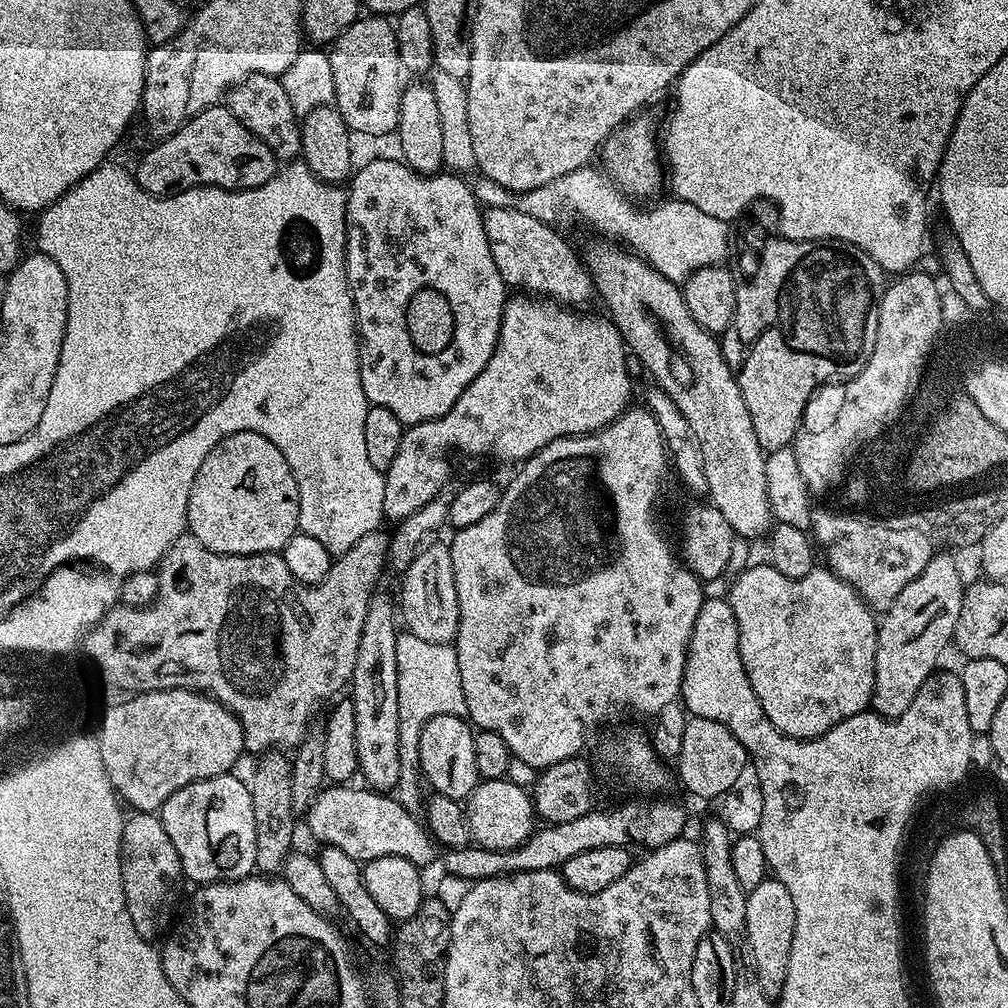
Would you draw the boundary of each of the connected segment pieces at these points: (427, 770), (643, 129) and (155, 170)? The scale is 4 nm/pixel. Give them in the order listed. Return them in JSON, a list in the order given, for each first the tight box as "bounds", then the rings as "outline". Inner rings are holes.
[{"bounds":[418,714,481,802],"outline":[[[442,714],[430,718],[418,741],[418,758],[423,779],[435,795],[464,802],[481,781],[474,763],[474,728],[464,716]]]},{"bounds":[602,114,666,202],"outline":[[[637,114],[621,124],[602,145],[602,156],[604,152],[603,171],[625,196],[636,202],[648,202],[644,200],[658,195],[660,187],[665,187],[666,184],[666,168],[662,163],[658,128],[656,132],[651,118],[644,115]]]},{"bounds":[134,106,278,196],"outline":[[[226,106],[207,108],[198,113],[194,118],[185,120],[184,124],[174,133],[163,137],[156,145],[145,154],[140,160],[140,165],[134,168],[134,175],[140,188],[144,192],[149,192],[155,196],[171,196],[174,192],[182,192],[185,188],[230,188],[239,190],[242,188],[260,188],[278,171],[278,161],[276,155]]]}]

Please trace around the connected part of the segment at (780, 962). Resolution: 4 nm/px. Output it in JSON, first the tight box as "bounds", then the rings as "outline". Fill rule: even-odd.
{"bounds":[746,878,795,998],"outline":[[[766,878],[749,889],[746,900],[747,942],[752,950],[759,983],[768,997],[778,998],[789,969],[790,946],[795,943],[794,902],[786,886],[775,878]]]}

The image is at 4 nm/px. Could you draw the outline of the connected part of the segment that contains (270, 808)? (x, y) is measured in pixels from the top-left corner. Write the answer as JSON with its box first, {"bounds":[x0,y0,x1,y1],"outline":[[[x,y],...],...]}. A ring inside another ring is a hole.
{"bounds":[250,750,293,874],"outline":[[[269,750],[259,757],[252,772],[250,787],[254,802],[254,842],[256,843],[256,867],[260,874],[276,874],[281,871],[284,859],[293,851],[291,808],[292,765],[289,757],[280,750]]]}

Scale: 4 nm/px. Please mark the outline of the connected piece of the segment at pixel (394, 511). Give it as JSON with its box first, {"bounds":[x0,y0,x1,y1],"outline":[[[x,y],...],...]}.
{"bounds":[382,294,632,522],"outline":[[[516,294],[514,296],[516,297],[513,300],[512,297],[505,299],[496,349],[490,358],[490,362],[486,362],[482,374],[478,374],[478,378],[474,378],[474,382],[470,382],[470,386],[466,386],[466,390],[462,390],[458,402],[454,402],[454,406],[450,406],[450,410],[446,410],[446,414],[442,414],[442,418],[434,418],[430,422],[405,427],[402,446],[398,446],[398,455],[394,458],[394,462],[390,462],[390,470],[384,481],[382,506],[384,507],[384,515],[389,521],[392,519],[396,522],[403,522],[416,511],[421,510],[422,506],[426,506],[428,502],[444,492],[444,483],[447,482],[448,475],[452,472],[451,466],[448,465],[448,455],[451,452],[465,452],[468,456],[493,456],[496,460],[523,462],[558,438],[563,436],[587,436],[590,432],[597,432],[600,428],[612,423],[613,420],[617,420],[629,407],[630,401],[628,399],[632,396],[632,380],[628,377],[629,353],[626,351],[620,331],[617,330],[611,319],[605,318],[603,315],[601,315],[602,317],[583,316],[580,313],[583,311],[569,310],[549,298],[533,298],[528,294]]]}

